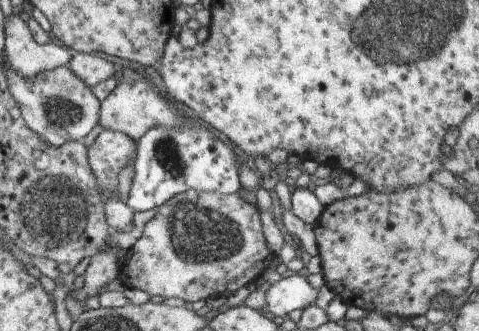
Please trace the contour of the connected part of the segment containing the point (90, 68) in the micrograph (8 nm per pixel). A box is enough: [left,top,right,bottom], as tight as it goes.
[68,52,116,89]

